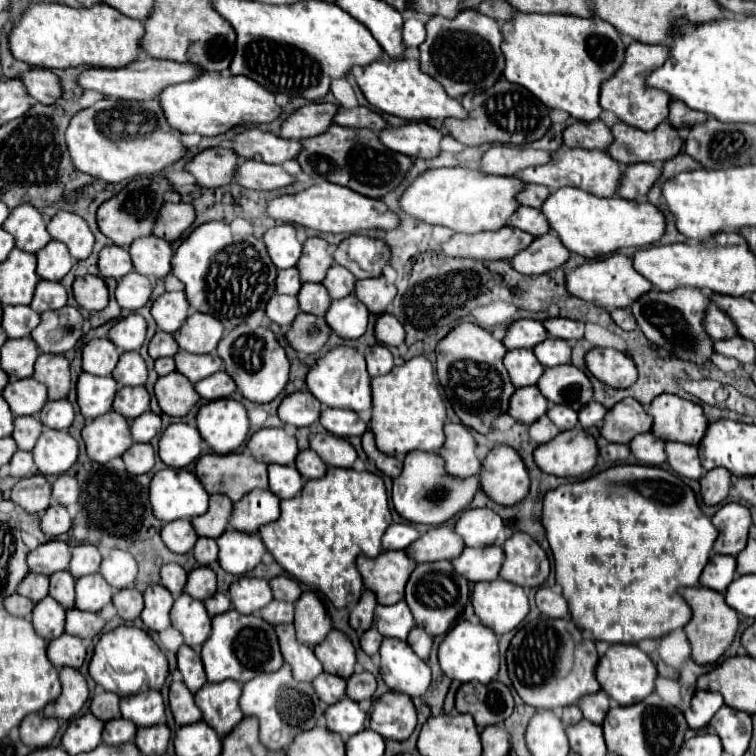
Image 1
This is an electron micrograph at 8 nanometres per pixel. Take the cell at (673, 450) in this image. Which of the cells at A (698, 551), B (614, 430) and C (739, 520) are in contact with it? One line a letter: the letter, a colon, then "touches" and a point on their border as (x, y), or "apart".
A: touches (676, 473)
B: apart
C: apart

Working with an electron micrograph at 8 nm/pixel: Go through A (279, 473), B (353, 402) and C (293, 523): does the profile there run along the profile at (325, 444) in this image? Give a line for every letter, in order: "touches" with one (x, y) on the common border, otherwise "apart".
A: apart
B: apart
C: touches (338, 467)

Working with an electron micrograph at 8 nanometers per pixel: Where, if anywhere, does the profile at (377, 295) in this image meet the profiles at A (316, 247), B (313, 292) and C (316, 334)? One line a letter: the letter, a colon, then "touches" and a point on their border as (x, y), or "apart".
A: apart
B: apart
C: apart

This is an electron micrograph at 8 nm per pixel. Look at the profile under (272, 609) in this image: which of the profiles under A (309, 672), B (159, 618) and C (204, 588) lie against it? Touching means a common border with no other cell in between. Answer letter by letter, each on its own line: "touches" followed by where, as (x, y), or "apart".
A: touches (283, 623)
B: apart
C: apart

